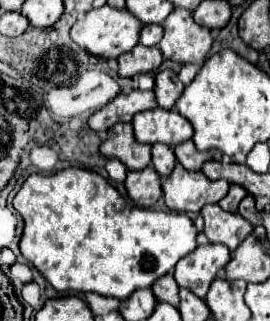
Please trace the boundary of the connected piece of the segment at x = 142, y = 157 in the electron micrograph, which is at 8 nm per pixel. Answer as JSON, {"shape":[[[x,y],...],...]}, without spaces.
{"shape":[[[119,122],[107,132],[101,144],[101,154],[121,160],[129,170],[143,170],[149,166],[149,144],[141,144],[133,136],[133,126]]]}

